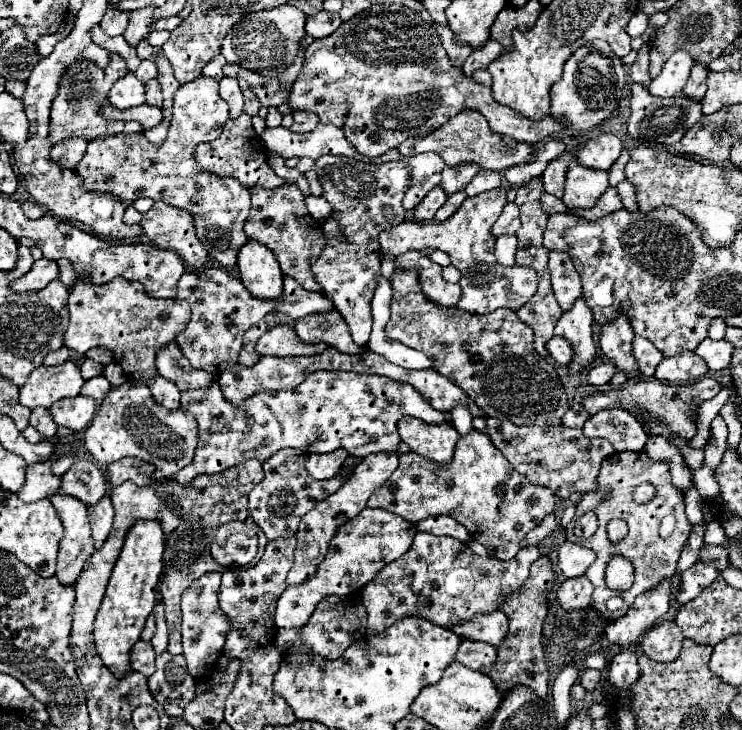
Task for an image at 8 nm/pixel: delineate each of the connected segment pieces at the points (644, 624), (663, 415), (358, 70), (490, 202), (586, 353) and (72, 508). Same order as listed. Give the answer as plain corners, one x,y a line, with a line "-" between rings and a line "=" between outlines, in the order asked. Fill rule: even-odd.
669,581
661,583
655,591
639,595
631,609
605,629
605,637
621,647
633,645
641,635
645,635
655,623
663,619
663,615
669,611
669,599
=
703,377
695,383
687,383
687,385
665,385
661,383
659,379
639,379
637,383
625,383
621,389
609,389
609,391
597,391
589,397
583,397
583,407
589,411
589,415
601,411
601,409
625,409
625,411
635,411
635,407
639,405
641,409
647,409
649,415
653,419
663,419
663,423
645,423
645,431
649,435
671,435
671,433
679,433
683,435
685,439
693,439
695,433
697,433
697,425
695,425
695,419
689,415
689,409
691,409
691,403
703,403
705,399
711,399
719,393
721,385
715,381
715,379
709,379
709,377
=
373,5
367,11
345,21
345,43
339,45
339,35
333,33
327,39
315,39
305,51
305,65
293,83
287,105
291,111
311,111
319,121
339,127
347,141
361,153
369,157
379,157
391,149
397,149
409,137
423,137
433,129
441,127
451,115
463,109
477,109
489,121
491,131
507,135
515,141
537,145
555,131
563,129
563,123
553,117
531,121
511,107
495,103
491,87
479,85
467,79
459,69
455,69
433,29
419,19
411,9
399,5
=
497,187
477,197
467,197
463,205
443,223
403,221
401,225
395,225
389,231
383,231
379,235
381,251
397,257
409,249
419,249
419,251
439,249
447,253
451,259
451,265
455,265
461,271
459,285
463,293
457,303
459,309
469,313
479,313
479,315
491,313
499,307
517,311
537,291
537,275
531,267
501,267
495,261
495,255
493,255
495,237
491,235
491,225
501,215
505,203
507,203
505,187
=
579,297
573,303
573,307
569,311
565,311
555,325
555,335
565,337
575,349
575,359
569,365
573,373
585,369
595,359
595,343
591,337
593,323
595,323
595,319
593,319
591,309
587,307
585,299
=
55,493
49,497
57,515
65,527
65,535
59,543
59,557
57,557
57,577
63,583
75,583
83,563
95,551
93,537
87,519
87,505
77,497

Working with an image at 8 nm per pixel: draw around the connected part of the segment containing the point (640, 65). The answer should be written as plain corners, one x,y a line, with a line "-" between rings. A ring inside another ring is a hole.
643,45
643,47
639,49
637,61
631,65
629,75
631,75
631,79
633,79
635,83
641,83
641,85
645,85
645,87
651,83
651,77
649,77
647,67
649,67
649,45

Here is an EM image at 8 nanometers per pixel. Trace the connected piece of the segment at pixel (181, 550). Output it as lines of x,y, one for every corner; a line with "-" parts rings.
125,457
117,463
111,463
111,467
107,467
107,477
111,481
111,485
119,485
123,481
131,481
139,487
149,487
153,485
157,495
165,495
165,497
173,497
171,505
175,505
175,513
181,517
181,523
175,531
171,531
167,543
165,543
165,551
163,551
163,579
159,583
159,593
161,599
165,603
165,619
167,619
167,629
169,629
169,653
181,653
181,609
179,609
179,597
183,595
183,591
201,575
209,573
209,571
219,571
223,573
223,565
219,565
215,559
211,559
209,547
213,541
213,535
217,531
219,525
229,523
233,519
245,521
249,523
251,517
247,513
247,495
251,493
251,489
263,481
265,473
263,473
263,465
257,459
247,459
245,463
237,465
237,467
229,467
221,473
213,473
213,475
197,475
189,485
179,485
175,479
153,479
153,469
151,463
139,461
139,459
131,459

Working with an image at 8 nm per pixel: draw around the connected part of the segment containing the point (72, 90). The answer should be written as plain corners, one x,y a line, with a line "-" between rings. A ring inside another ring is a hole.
109,53
107,67
99,67
87,59
71,63
59,81
59,91
57,91
53,105
51,105
51,125
49,125
51,143
57,143
67,137
85,137
91,141
91,139
97,139
103,135
141,131
139,123
135,123
135,121
113,121
113,119
105,119
101,113
101,107
109,95
109,87
117,79
125,77
127,73
129,73
127,63
117,53

